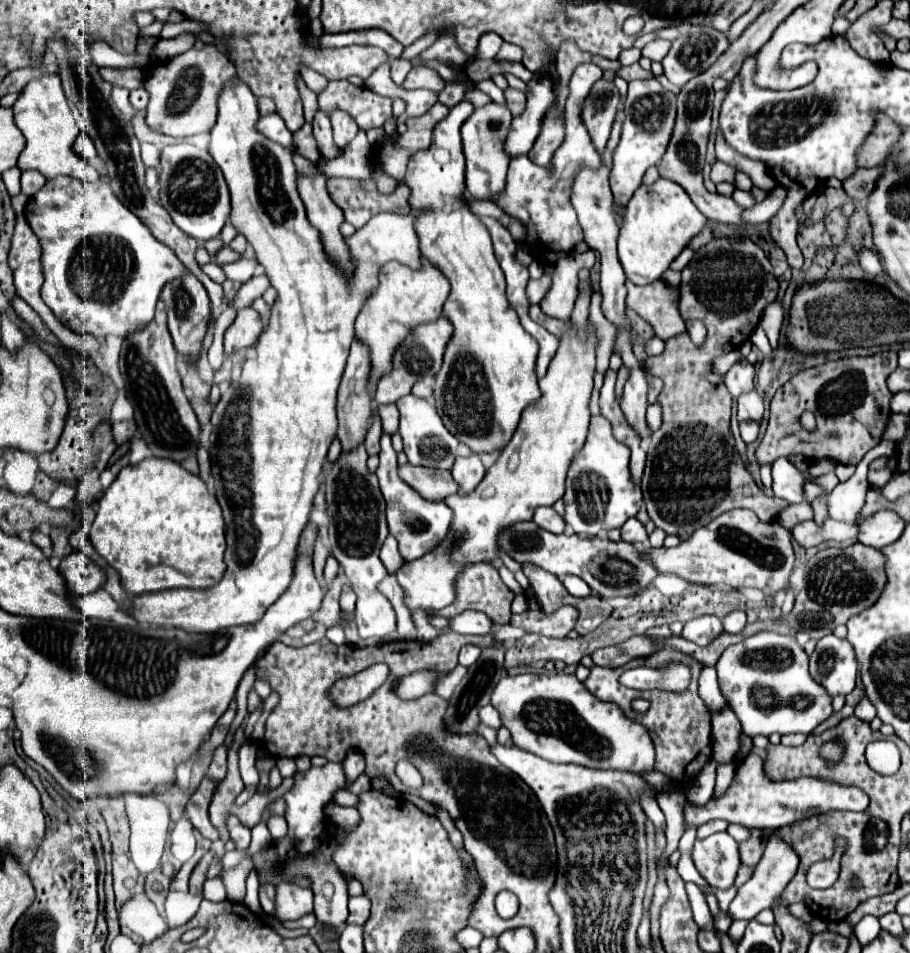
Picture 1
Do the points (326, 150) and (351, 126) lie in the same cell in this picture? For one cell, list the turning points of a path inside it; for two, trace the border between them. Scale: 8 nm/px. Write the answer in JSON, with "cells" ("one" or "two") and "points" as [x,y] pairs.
{"cells":"two","points":[[329,115],[332,123],[332,136],[334,137],[335,145],[340,148]]}

